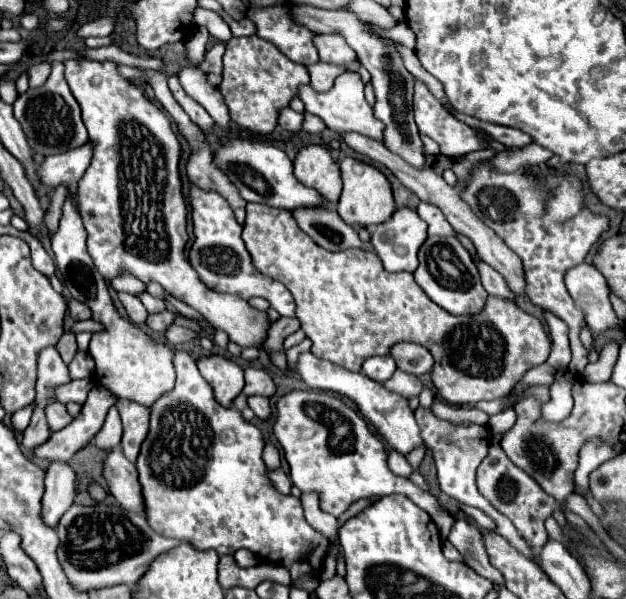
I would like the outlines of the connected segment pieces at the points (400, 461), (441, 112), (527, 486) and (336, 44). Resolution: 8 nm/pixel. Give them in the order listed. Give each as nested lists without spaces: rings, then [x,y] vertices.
[[[388,450],[388,466],[392,472],[396,472],[398,476],[404,476],[408,478],[412,474],[412,468],[410,464],[406,462],[406,458],[402,454],[398,454],[396,450]]]
[[[422,82],[414,86],[414,120],[418,130],[438,142],[440,152],[448,158],[460,158],[484,148],[476,130],[448,114]]]
[[[492,444],[488,450],[488,456],[480,464],[478,486],[480,486],[480,492],[484,492],[484,496],[492,502],[496,510],[500,510],[516,524],[516,528],[522,532],[528,544],[532,544],[532,548],[540,548],[540,544],[548,540],[548,534],[544,530],[544,520],[550,518],[552,512],[556,510],[556,500],[550,494],[546,494],[530,474],[526,474],[522,468],[510,462],[504,450],[500,448],[500,444]]]
[[[316,34],[314,44],[318,48],[318,54],[320,54],[322,62],[344,66],[346,70],[358,68],[358,56],[346,44],[346,40],[342,36],[336,36],[336,34]]]

